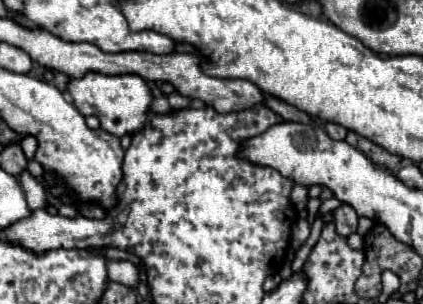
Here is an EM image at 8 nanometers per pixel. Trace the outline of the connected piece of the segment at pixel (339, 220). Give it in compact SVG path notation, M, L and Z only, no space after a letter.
M339 205L337 209L331 211L331 215L333 215L335 231L339 235L347 237L347 235L351 235L351 233L357 231L357 219L359 217L357 217L357 213L355 213L355 209L351 205Z

